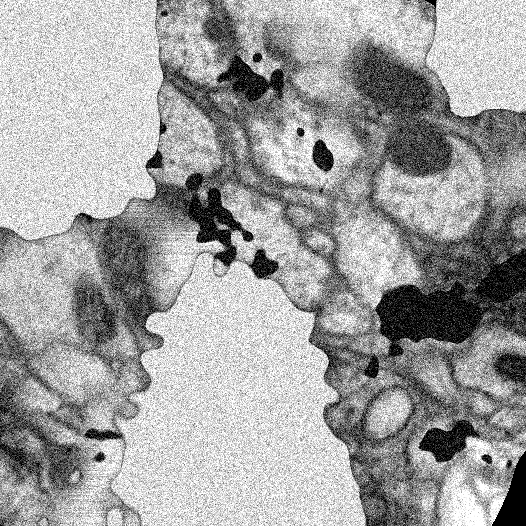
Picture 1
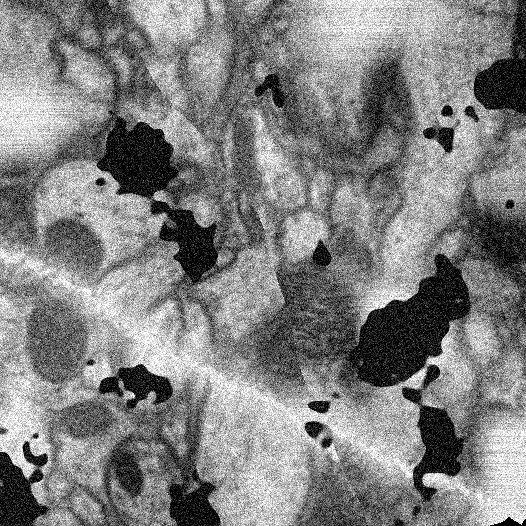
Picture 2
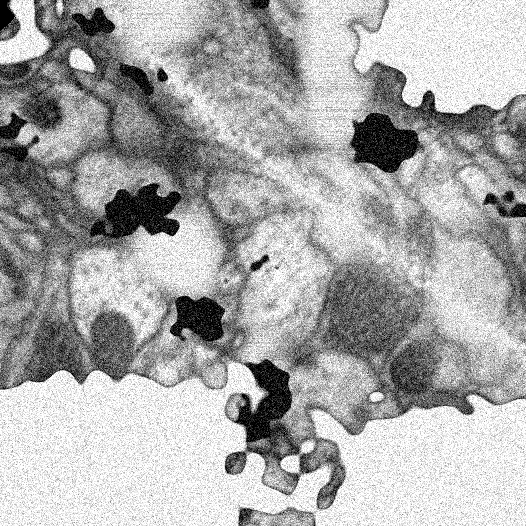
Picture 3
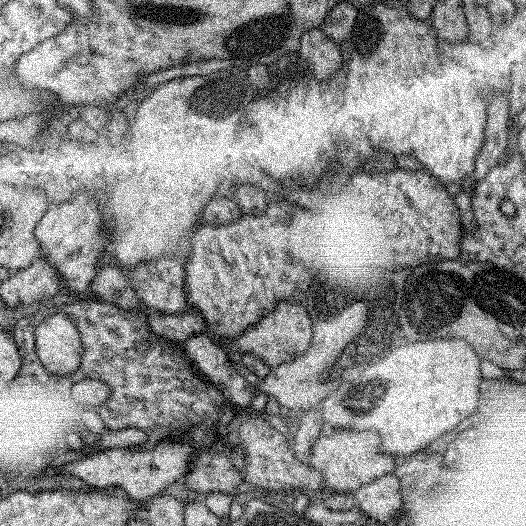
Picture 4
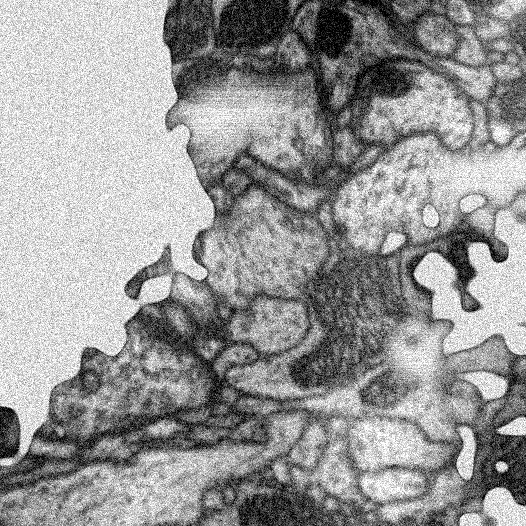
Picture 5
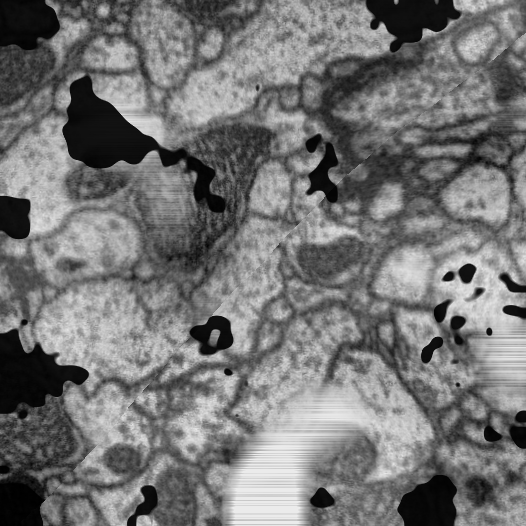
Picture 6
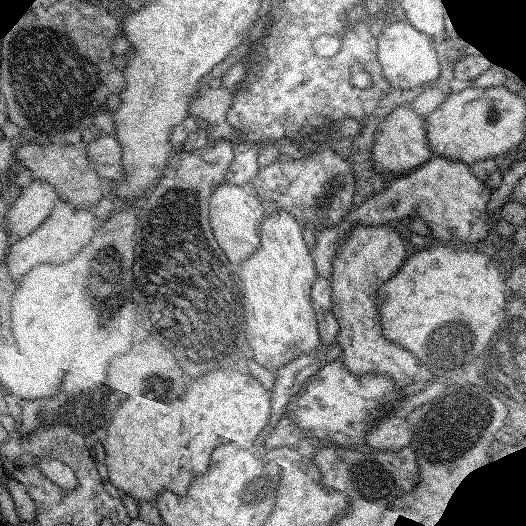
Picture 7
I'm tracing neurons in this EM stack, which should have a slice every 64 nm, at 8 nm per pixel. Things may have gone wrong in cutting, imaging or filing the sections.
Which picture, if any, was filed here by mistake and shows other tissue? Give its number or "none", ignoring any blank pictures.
none

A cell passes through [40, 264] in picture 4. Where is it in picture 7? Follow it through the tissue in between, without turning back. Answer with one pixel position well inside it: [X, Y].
[400, 147]

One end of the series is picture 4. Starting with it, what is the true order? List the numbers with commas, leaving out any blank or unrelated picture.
4, 1, 3, 5, 7, 2, 6

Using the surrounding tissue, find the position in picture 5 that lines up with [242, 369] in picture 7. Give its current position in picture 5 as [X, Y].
[346, 241]

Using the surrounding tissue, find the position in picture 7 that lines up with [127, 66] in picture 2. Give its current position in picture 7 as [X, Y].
[517, 167]

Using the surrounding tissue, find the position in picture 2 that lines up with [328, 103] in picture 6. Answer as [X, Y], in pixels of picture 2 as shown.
[366, 137]

